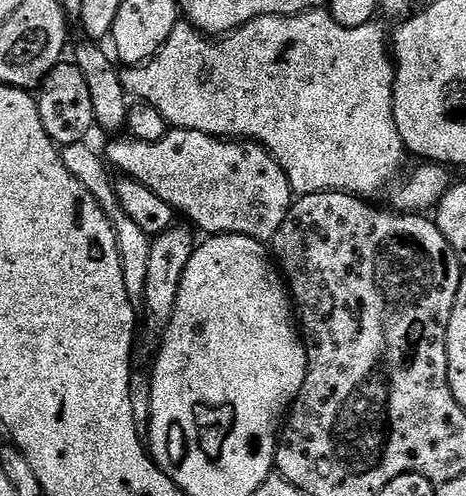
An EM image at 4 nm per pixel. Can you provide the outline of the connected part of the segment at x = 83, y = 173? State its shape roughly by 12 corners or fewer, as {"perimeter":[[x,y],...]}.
{"perimeter":[[89,142],[60,149],[113,224],[123,286],[134,306],[147,290],[153,240],[121,209],[102,153]]}

